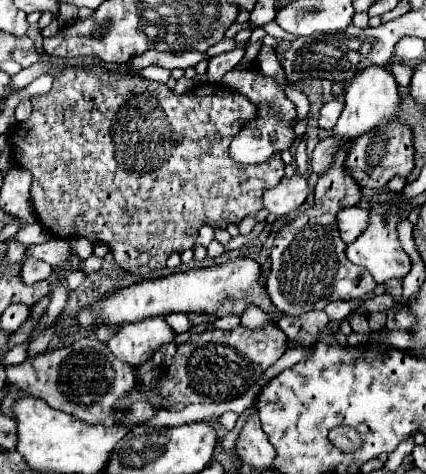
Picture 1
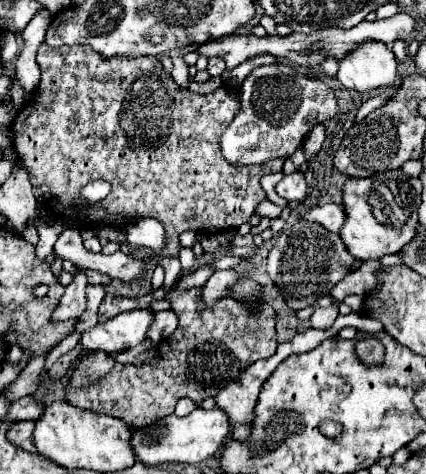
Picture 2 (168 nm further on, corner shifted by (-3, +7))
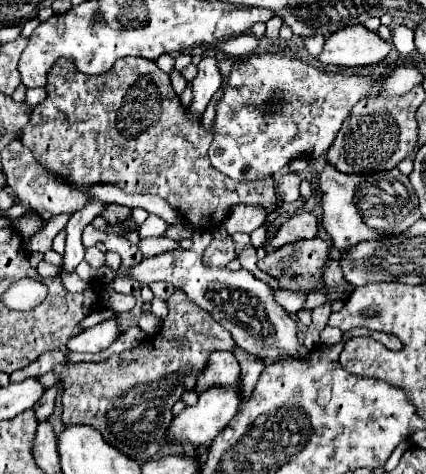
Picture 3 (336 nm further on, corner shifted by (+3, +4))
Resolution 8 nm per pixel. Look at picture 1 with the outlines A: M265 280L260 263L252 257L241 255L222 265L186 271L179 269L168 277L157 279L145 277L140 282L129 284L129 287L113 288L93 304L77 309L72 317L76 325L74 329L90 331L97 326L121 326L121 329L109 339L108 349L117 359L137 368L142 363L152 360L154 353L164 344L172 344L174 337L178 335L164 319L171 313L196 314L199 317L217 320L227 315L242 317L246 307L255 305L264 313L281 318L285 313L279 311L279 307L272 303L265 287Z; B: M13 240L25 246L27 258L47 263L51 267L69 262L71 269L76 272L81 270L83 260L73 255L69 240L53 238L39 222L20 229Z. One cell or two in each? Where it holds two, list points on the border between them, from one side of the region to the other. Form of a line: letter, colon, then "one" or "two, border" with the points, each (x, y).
A: two, border (163, 318), (151, 317), (144, 321), (129, 322), (121, 326)
B: two, border (52, 238), (38, 243), (25, 246)

